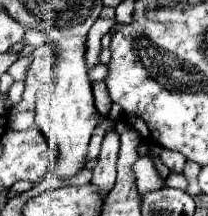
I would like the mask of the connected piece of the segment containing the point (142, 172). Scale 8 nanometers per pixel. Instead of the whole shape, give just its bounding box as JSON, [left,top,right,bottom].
[133,157,165,193]

